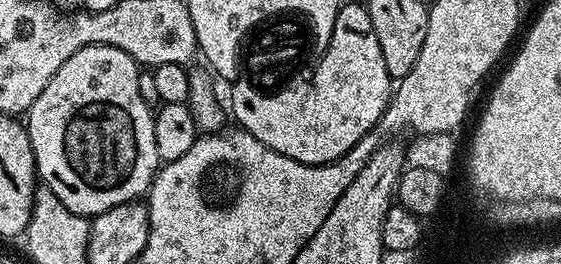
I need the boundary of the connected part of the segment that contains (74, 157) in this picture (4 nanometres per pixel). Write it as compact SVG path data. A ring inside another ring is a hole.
M102 44L83 46L83 50L71 54L71 58L67 58L67 62L63 62L63 66L59 66L59 70L55 70L55 78L51 78L51 82L47 82L47 86L43 86L43 94L39 94L39 98L35 98L35 102L27 113L27 131L35 154L40 183L51 189L55 198L59 198L59 202L63 202L63 206L67 206L67 210L86 218L103 214L115 206L126 204L128 200L144 197L153 185L154 176L159 171L159 161L155 150L154 115L154 109L143 102L143 97L139 94L139 65L131 58L131 54L127 54L115 46L103 46Z

